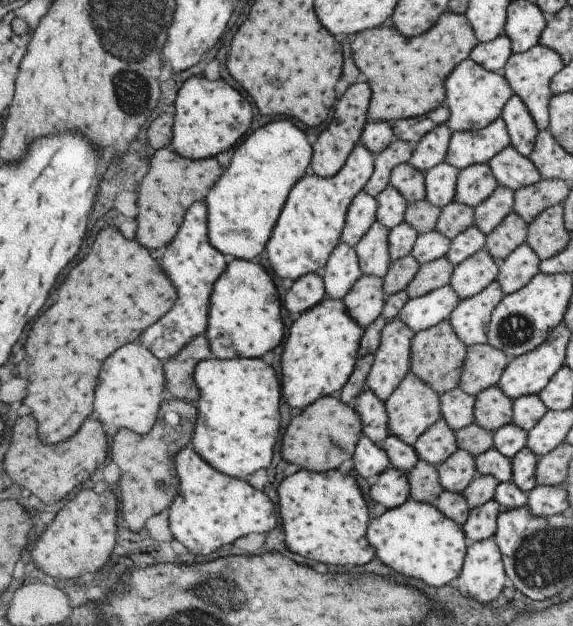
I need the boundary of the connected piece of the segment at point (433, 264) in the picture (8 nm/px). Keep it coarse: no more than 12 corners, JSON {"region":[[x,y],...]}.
{"region":[[445,257],[418,265],[405,287],[409,299],[450,281]]}

